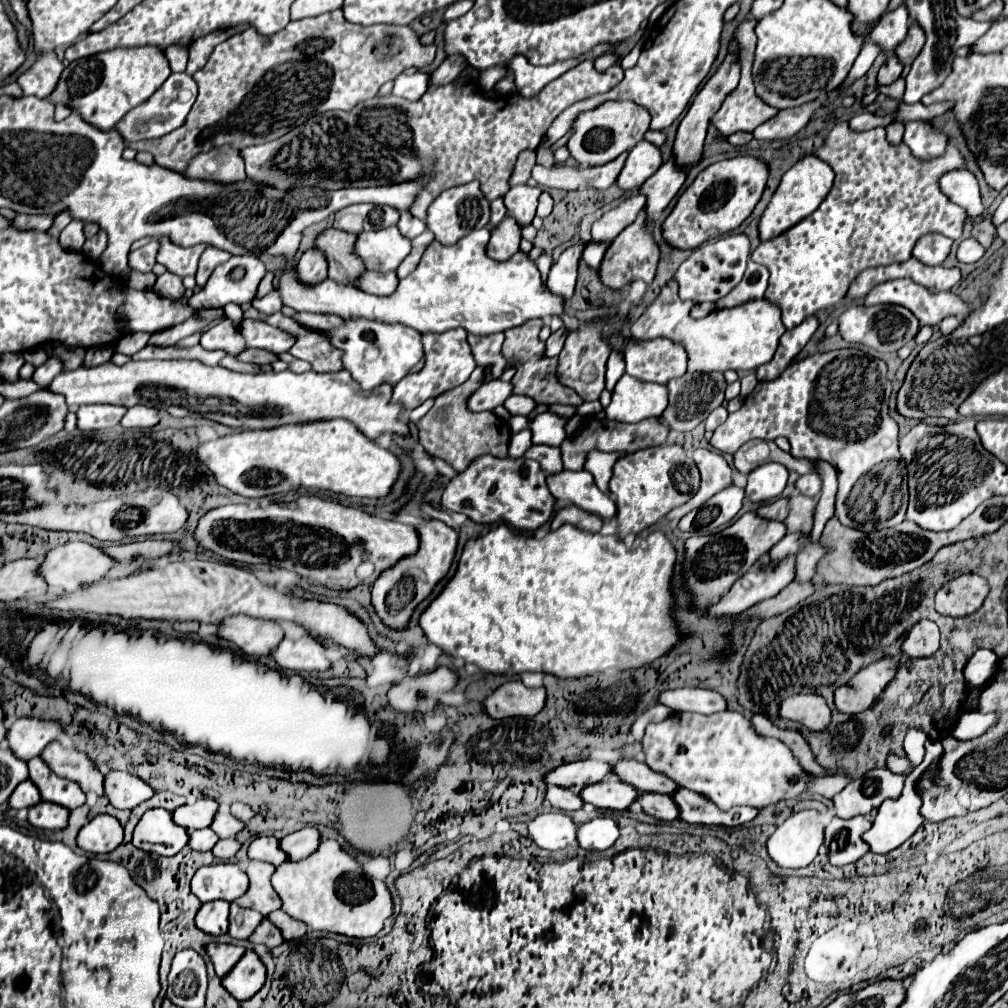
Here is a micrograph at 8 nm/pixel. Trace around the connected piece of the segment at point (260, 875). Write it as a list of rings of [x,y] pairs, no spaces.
[[[252,860],[248,870],[246,870],[248,878],[250,878],[250,888],[240,900],[236,900],[236,904],[242,906],[242,908],[258,910],[262,916],[268,916],[270,912],[280,910],[282,900],[278,898],[278,894],[274,892],[272,884],[270,884],[270,878],[272,878],[274,870],[276,868],[272,864]]]

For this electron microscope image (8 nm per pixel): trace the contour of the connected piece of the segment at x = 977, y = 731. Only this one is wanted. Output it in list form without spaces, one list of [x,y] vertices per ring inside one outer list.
[[[967,711],[960,717],[952,735],[959,740],[976,738],[986,732],[990,726],[996,724],[997,720],[998,714]]]

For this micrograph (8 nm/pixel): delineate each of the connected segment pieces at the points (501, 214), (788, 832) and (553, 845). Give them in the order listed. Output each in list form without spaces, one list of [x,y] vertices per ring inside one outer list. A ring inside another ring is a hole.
[[[498,198],[498,200],[492,202],[492,218],[490,218],[490,226],[500,224],[500,220],[504,220],[504,218],[506,218],[506,206],[504,206],[504,202]]]
[[[800,810],[792,814],[768,838],[768,856],[780,868],[806,868],[824,842],[824,824],[816,810]]]
[[[562,812],[538,814],[528,822],[528,838],[544,850],[562,850],[576,842],[576,824]]]

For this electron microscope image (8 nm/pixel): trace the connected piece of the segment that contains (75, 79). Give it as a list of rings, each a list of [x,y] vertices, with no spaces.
[[[156,46],[116,48],[72,62],[60,76],[56,92],[48,98],[52,104],[66,104],[100,130],[112,130],[114,124],[134,106],[148,100],[170,76],[168,58]]]

